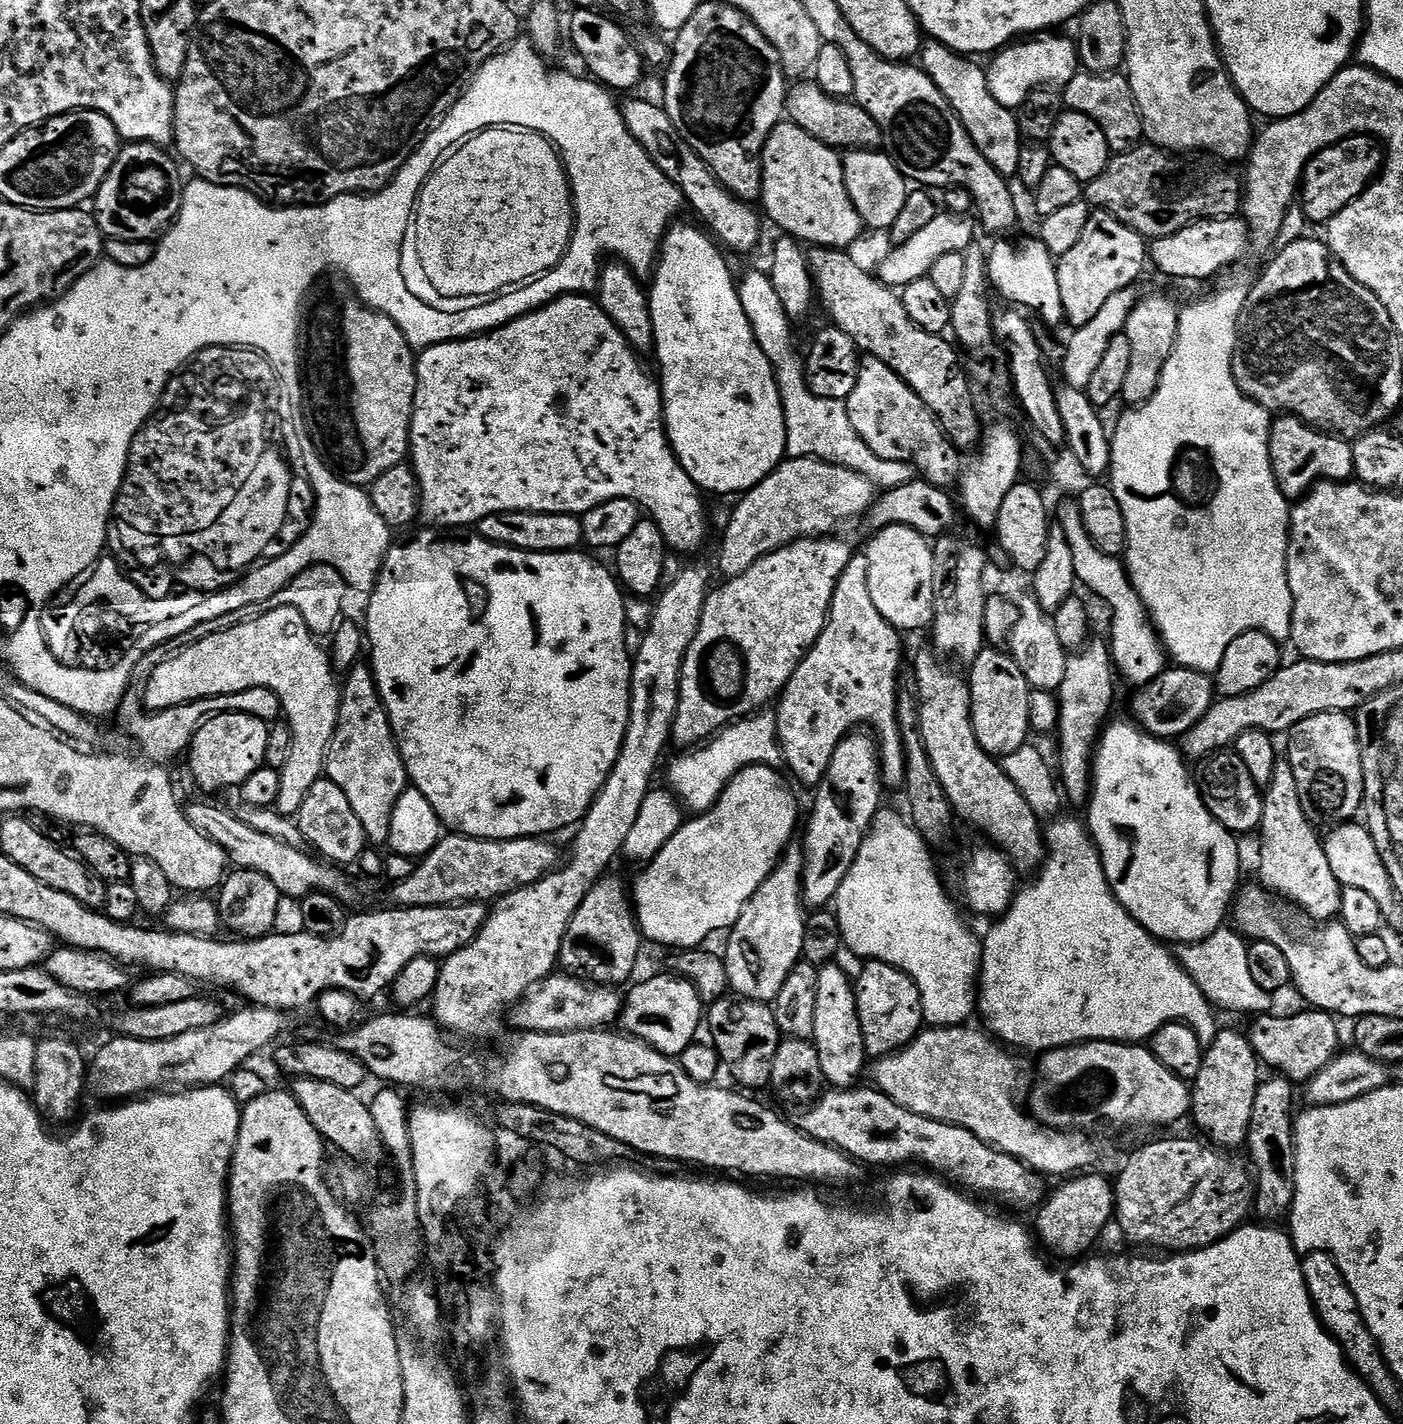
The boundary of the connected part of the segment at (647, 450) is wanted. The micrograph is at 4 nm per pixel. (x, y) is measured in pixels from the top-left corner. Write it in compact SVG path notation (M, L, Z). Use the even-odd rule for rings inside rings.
M573 294L571 296L561 296L559 300L554 300L550 304L545 304L536 312L527 312L525 316L512 320L502 328L497 328L495 332L473 336L466 340L451 340L445 344L436 344L433 348L425 348L419 353L416 362L416 413L412 419L412 442L410 445L410 464L416 474L416 479L420 481L420 506L423 519L428 519L432 524L441 524L444 530L460 530L463 524L479 525L482 518L493 516L499 512L571 512L573 514L583 514L589 512L591 508L598 507L599 504L605 504L611 500L630 500L638 502L641 509L648 512L651 519L664 535L665 545L676 552L696 552L704 544L704 539L708 536L708 516L704 513L704 500L696 483L686 474L676 458L676 453L672 450L672 445L668 440L668 429L666 427L665 400L661 385L655 379L653 381L644 373L642 365L636 361L637 353L629 344L622 330L607 316L595 299L592 300L588 294Z

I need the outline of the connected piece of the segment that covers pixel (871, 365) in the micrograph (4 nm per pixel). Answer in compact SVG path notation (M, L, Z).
M881 360L863 361L858 386L846 403L854 430L878 458L886 458L892 464L910 465L937 488L951 489L951 484L953 487L961 479L961 449L949 440L928 403Z

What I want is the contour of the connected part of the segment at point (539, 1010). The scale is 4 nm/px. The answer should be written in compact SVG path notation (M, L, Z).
M553 974L537 984L515 1009L516 1017L510 1024L526 1032L591 1032L612 1026L622 1016L622 996L612 986L589 984L571 974Z

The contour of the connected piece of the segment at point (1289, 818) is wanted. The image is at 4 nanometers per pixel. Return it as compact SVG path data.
M1286 762L1277 763L1272 781L1262 792L1264 809L1258 829L1260 836L1260 880L1269 893L1285 896L1297 904L1308 916L1317 916L1320 922L1339 917L1342 889L1326 862L1321 837L1302 810L1298 798L1298 782L1294 782L1292 767Z

